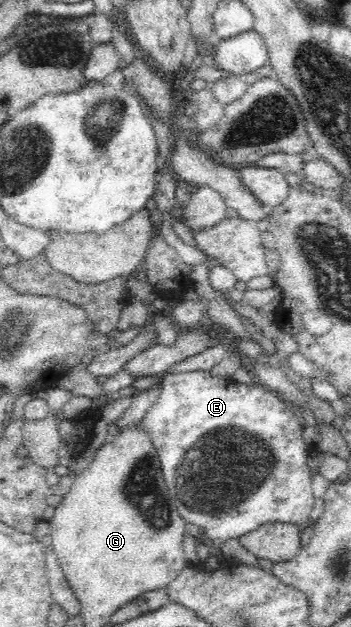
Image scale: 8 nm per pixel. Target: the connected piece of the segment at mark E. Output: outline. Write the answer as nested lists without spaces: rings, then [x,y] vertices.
[[[185,371],[185,373],[170,373],[165,375],[161,393],[157,401],[151,405],[149,411],[139,421],[137,427],[141,427],[147,431],[147,436],[151,437],[153,441],[153,448],[157,448],[159,452],[159,460],[161,460],[161,469],[168,487],[169,495],[172,502],[176,505],[180,516],[189,523],[197,525],[200,529],[199,539],[207,544],[221,544],[227,539],[240,538],[242,535],[261,527],[267,523],[292,523],[300,529],[307,526],[312,519],[311,509],[313,509],[313,502],[316,498],[312,492],[312,477],[309,463],[307,463],[307,453],[313,448],[307,447],[303,440],[303,431],[305,424],[301,415],[292,406],[289,406],[279,393],[276,391],[269,391],[263,386],[255,383],[254,385],[247,385],[244,383],[236,383],[215,377],[209,371]]]

